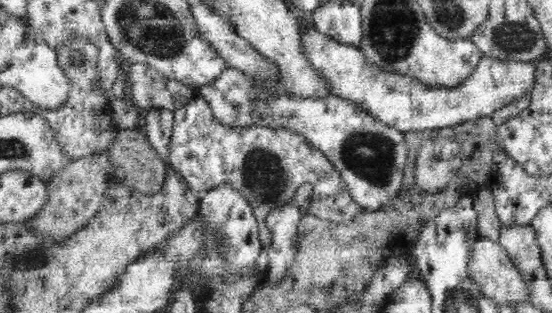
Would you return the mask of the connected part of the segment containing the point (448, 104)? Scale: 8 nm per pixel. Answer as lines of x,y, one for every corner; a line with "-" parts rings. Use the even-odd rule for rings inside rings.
297,18
297,22
302,53
311,69
326,81
329,94
358,104
370,116
410,137
419,131
447,131
451,126
491,115
530,91
535,81
535,65
532,62
500,61
483,57
458,86
432,86
410,73
378,67
376,63
367,60
361,49
322,34
304,18

